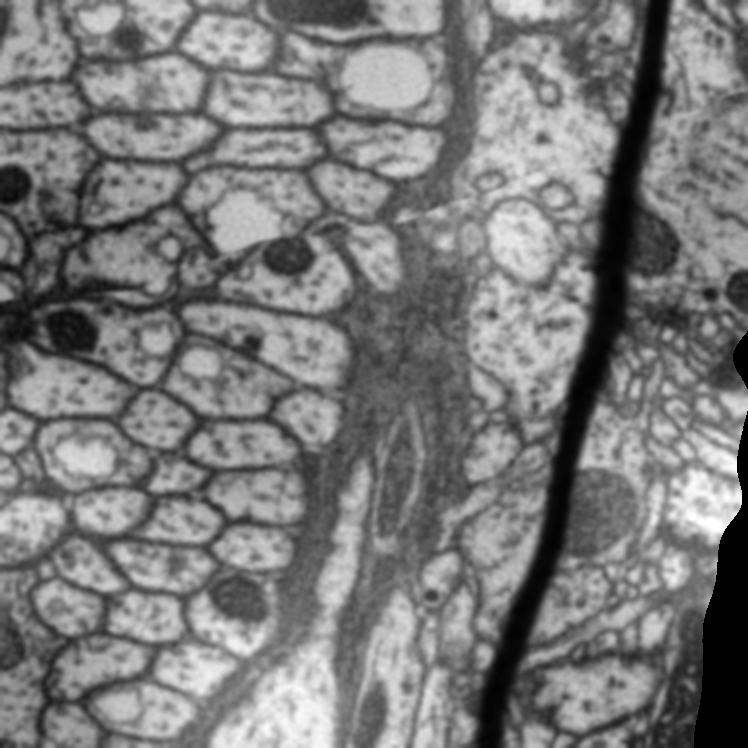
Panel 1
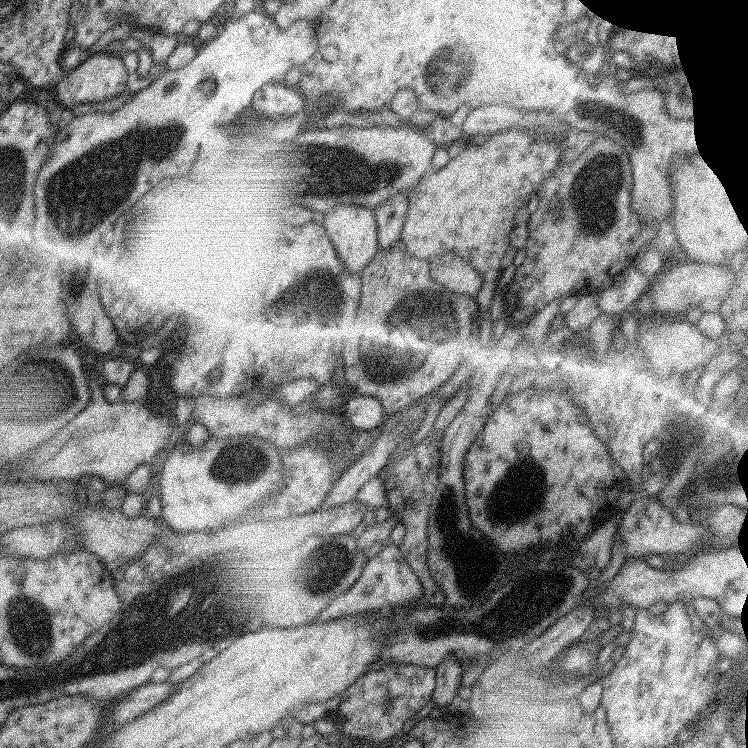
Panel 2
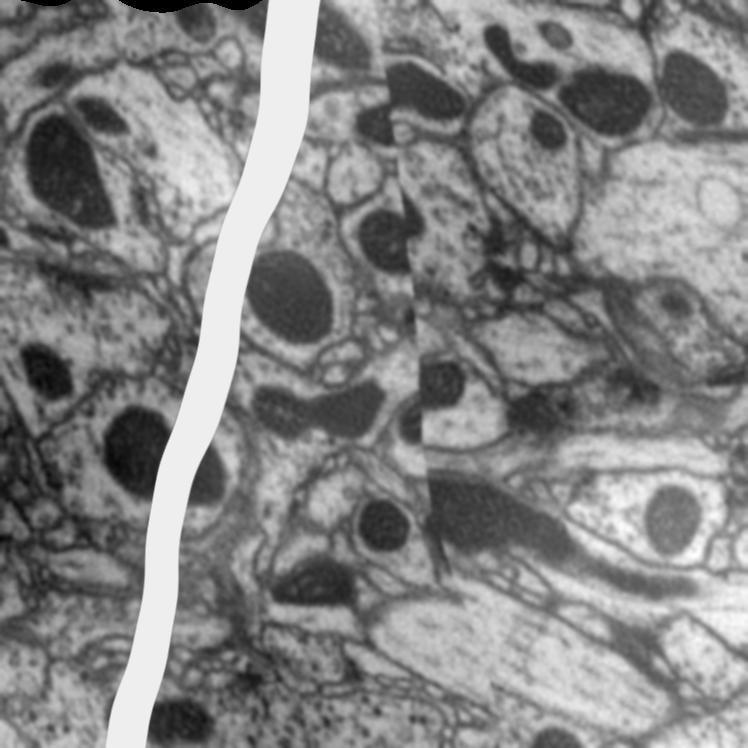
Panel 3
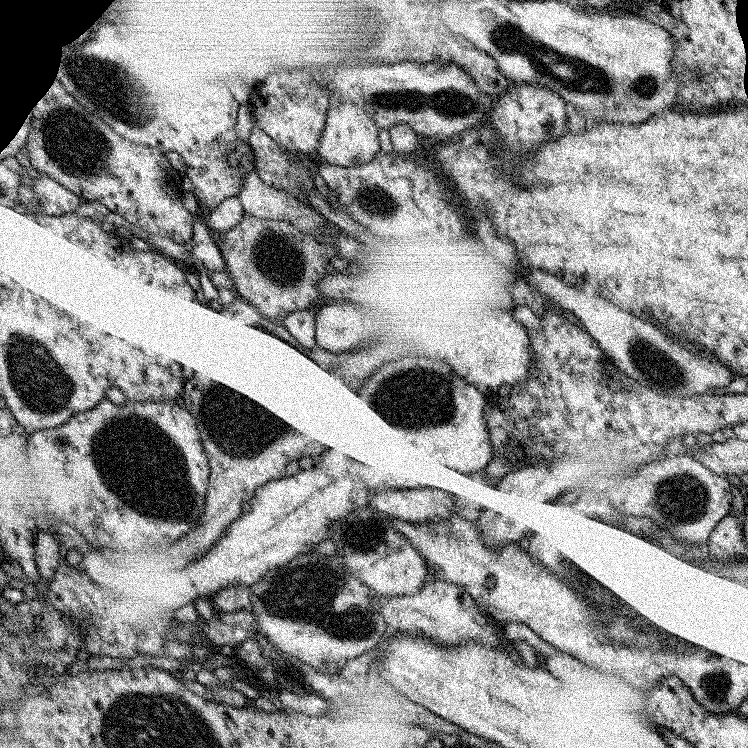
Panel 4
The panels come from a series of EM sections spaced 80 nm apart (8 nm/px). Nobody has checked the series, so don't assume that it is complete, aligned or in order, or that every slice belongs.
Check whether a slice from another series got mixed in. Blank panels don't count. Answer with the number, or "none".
1

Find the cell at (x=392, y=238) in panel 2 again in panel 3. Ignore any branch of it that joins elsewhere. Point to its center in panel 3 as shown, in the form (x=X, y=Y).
(x=303, y=160)

